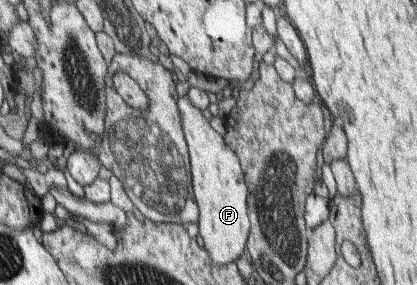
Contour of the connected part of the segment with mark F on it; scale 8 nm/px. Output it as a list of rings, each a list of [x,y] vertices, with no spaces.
[[[187,95],[178,99],[182,126],[186,141],[189,141],[190,163],[193,169],[194,193],[199,205],[198,228],[207,252],[214,264],[234,262],[246,254],[248,235],[252,231],[249,217],[249,187],[240,169],[240,158],[230,147],[226,147],[222,135],[218,135],[198,106]]]

